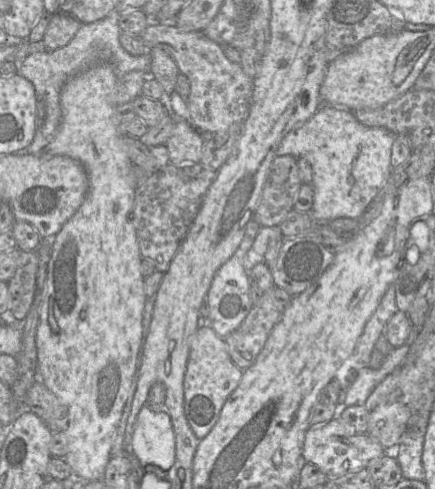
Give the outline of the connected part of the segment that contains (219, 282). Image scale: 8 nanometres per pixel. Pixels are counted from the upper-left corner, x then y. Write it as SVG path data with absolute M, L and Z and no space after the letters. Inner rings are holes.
M252 218L245 228L244 237L235 253L217 270L206 295L206 304L209 308L208 322L215 332L226 338L243 322L253 303L250 294L249 272L244 267L244 256L251 248L261 226Z

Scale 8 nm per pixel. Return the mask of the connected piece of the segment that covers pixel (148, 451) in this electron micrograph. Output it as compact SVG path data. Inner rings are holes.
M143 406L135 423L132 445L142 466L152 464L169 470L175 462L175 434L169 414Z

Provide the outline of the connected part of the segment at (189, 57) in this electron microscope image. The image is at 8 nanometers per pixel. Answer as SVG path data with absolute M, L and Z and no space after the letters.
M151 21L140 38L147 49L158 47L166 51L177 64L183 75L190 82L190 93L186 98L187 107L190 112L190 124L201 133L216 134L224 132L232 124L243 123L247 117L252 94L253 79L242 69L242 66L231 62L224 54L222 47L209 39L202 31L183 31L174 23L160 23Z

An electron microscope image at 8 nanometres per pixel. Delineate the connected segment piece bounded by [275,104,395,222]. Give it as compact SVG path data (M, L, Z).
M322 104L305 123L288 132L276 149L276 156L305 157L313 172L314 190L310 215L316 221L336 218L359 219L371 201L386 186L391 174L391 150L395 135L383 128L361 124L353 112Z

